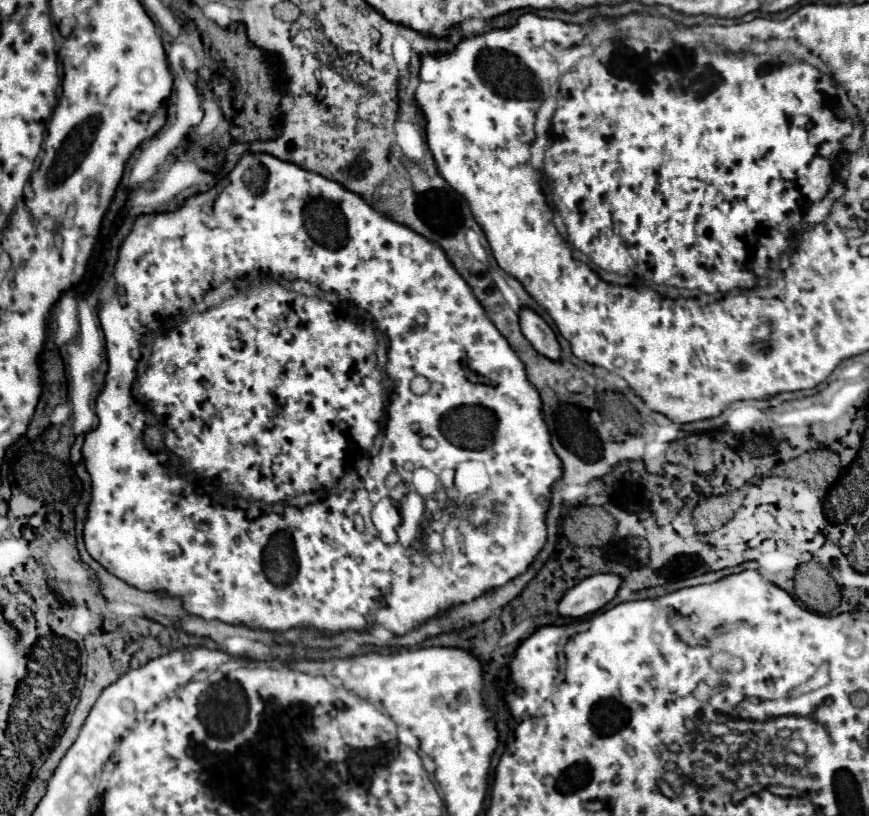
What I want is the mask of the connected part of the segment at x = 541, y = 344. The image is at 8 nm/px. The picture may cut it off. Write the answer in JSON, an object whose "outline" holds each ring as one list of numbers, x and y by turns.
{"outline":[[524,307,520,311,520,327,522,327,524,337,532,343,532,347,540,355,544,355,552,361,560,359,560,343,558,343,554,331,550,329,550,325,542,317,538,317,534,311]]}

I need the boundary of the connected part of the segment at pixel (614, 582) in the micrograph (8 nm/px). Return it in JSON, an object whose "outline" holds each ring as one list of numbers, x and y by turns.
{"outline":[[600,573,580,581,574,589,570,589,562,601,558,603,558,613,562,617,584,617,602,609,608,601,612,601,622,583,620,575]]}

